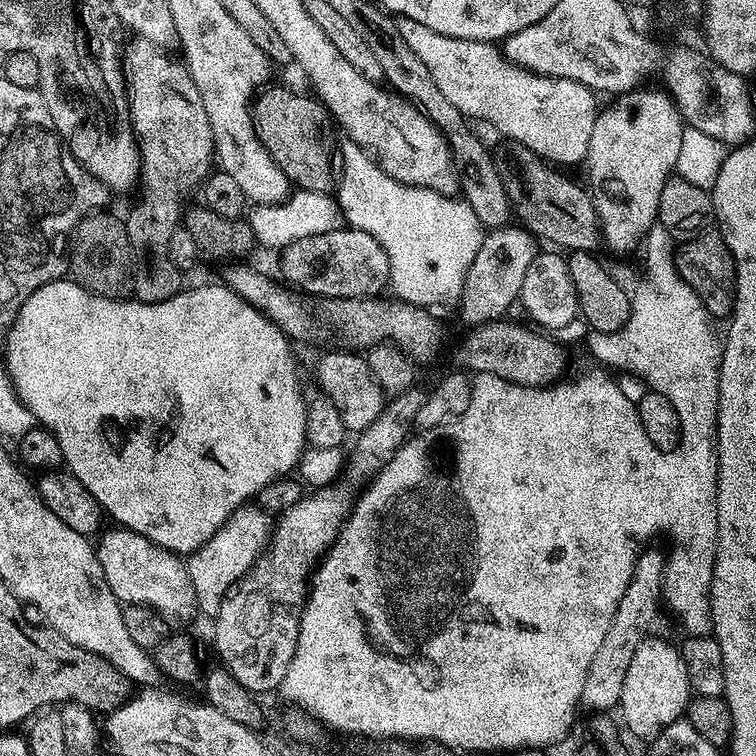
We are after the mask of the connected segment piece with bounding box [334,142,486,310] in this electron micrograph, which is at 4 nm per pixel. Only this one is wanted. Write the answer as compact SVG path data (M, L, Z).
M348 142L344 148L344 165L338 168L338 187L334 196L339 201L343 219L351 227L370 234L386 250L393 269L400 272L400 280L393 279L391 291L396 291L401 301L417 308L432 310L435 304L459 301L460 292L466 282L466 274L474 262L474 254L482 246L486 232L478 214L467 200L451 200L448 194L435 188L422 188L418 184L403 184L384 171L364 148Z

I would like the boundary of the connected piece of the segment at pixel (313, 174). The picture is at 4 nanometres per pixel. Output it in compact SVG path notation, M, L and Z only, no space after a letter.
M268 88L257 98L256 105L251 105L250 119L270 158L285 172L289 182L297 189L331 193L334 188L334 164L332 168L332 128L328 125L330 114L319 99L309 96L299 96L288 88Z

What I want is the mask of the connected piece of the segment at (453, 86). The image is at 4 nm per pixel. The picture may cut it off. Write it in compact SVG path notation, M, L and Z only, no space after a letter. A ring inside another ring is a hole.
M396 20L406 46L422 58L438 90L469 121L481 120L497 128L509 141L525 144L534 154L556 166L583 165L591 150L598 107L597 93L573 80L539 76L510 63L495 43L487 40L450 38L413 20Z

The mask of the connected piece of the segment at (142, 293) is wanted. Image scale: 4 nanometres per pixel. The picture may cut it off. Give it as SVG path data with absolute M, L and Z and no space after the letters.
M132 38L128 48L122 52L124 82L128 97L128 119L131 131L136 139L140 157L138 189L140 193L128 212L128 221L122 226L128 231L128 243L137 253L144 255L144 265L134 272L134 296L142 304L162 302L182 291L182 272L176 268L168 253L171 236L181 227L180 215L192 195L197 195L198 186L203 185L214 168L216 157L216 139L210 126L210 118L206 118L206 110L200 105L199 99L187 96L192 88L192 75L179 59L167 56L161 45L154 40Z

